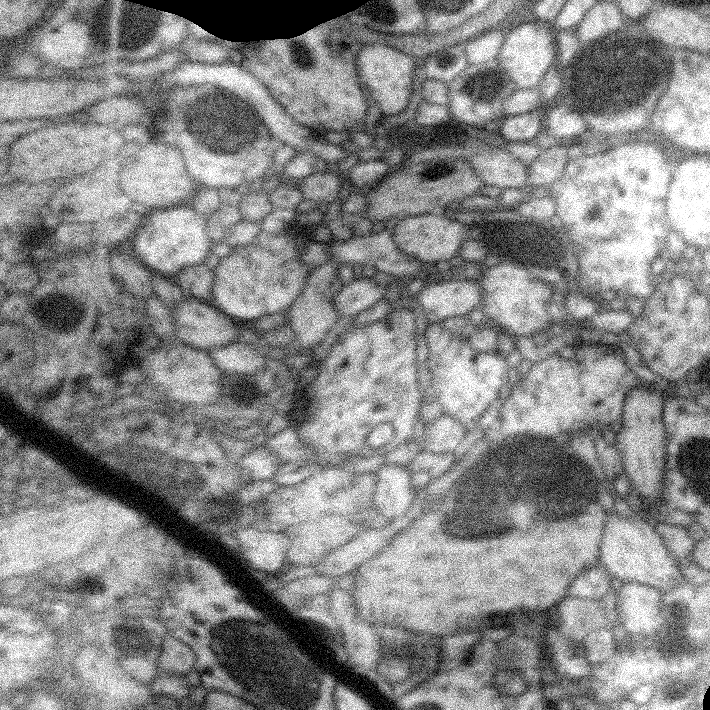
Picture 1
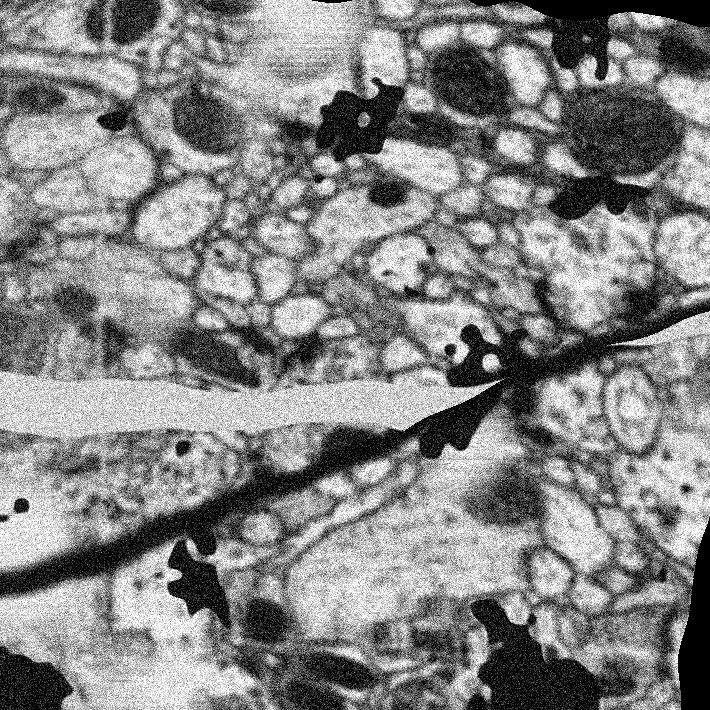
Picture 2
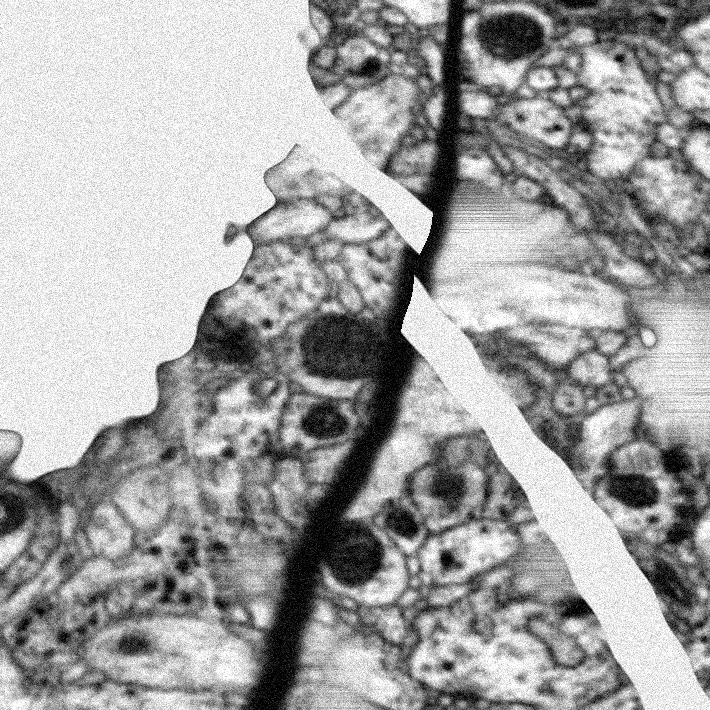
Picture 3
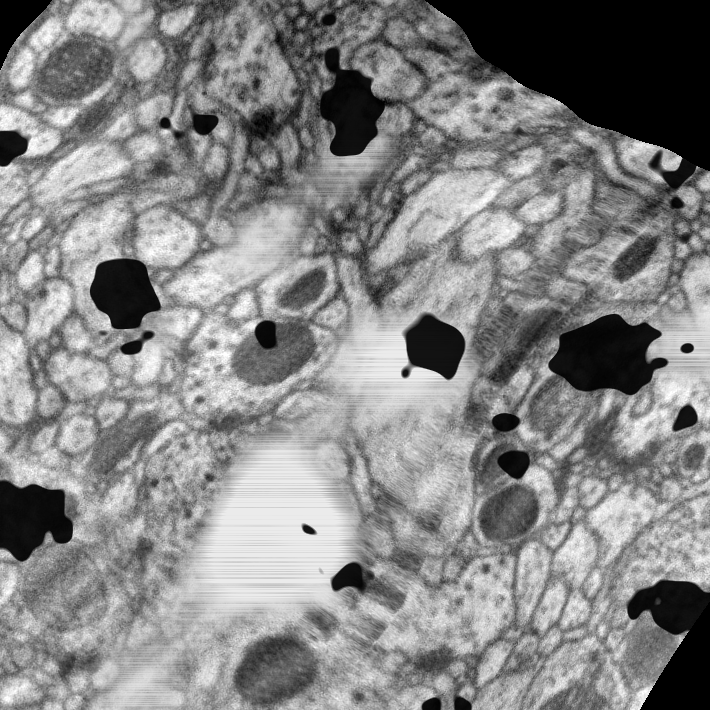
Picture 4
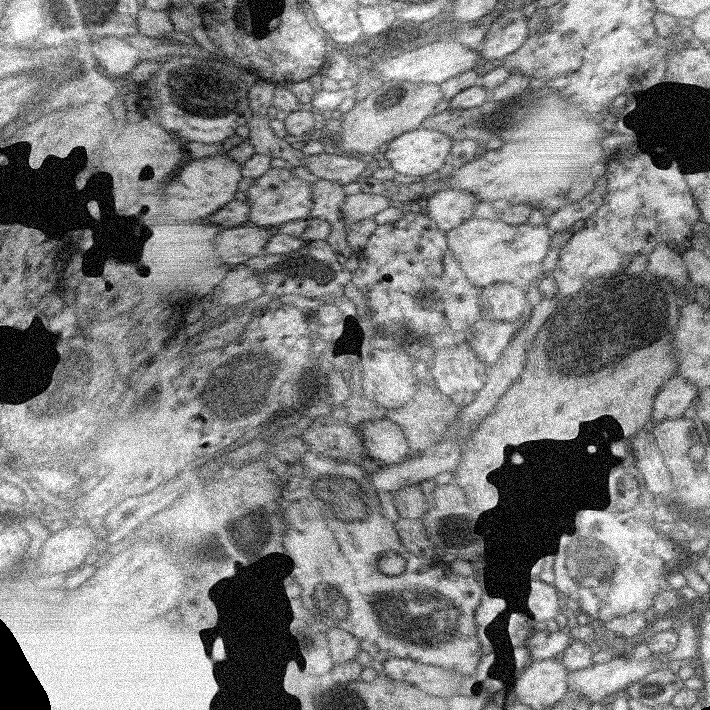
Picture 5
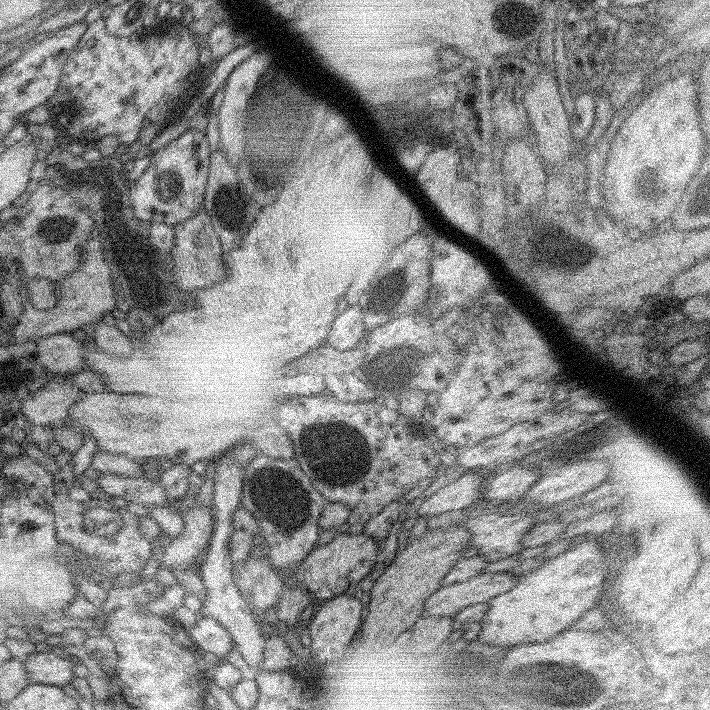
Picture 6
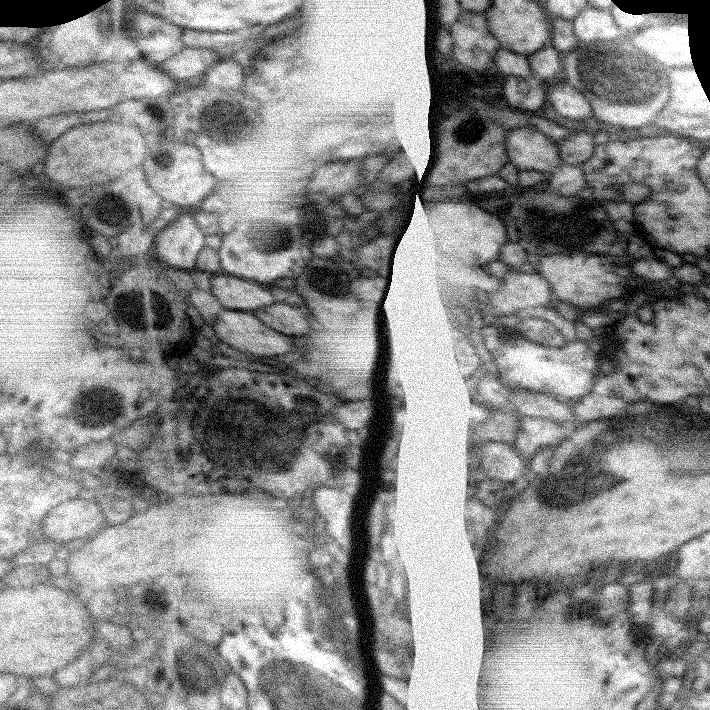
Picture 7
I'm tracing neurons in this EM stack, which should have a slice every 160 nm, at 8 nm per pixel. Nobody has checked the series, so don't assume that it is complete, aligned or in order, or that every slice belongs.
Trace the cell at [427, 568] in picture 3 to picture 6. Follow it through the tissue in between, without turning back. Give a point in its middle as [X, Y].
[170, 183]

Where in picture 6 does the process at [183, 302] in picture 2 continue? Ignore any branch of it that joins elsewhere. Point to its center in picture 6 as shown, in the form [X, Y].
[574, 480]

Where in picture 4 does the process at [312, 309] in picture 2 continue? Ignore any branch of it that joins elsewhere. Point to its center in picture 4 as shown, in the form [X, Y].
[149, 357]

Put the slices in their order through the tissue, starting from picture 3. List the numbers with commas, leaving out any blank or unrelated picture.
3, 6, 4, 2, 5, 1, 7

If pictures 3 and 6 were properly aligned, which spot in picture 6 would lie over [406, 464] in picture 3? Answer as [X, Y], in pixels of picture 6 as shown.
[246, 291]

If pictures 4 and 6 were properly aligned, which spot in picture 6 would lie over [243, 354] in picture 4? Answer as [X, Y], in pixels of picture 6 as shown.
[351, 474]

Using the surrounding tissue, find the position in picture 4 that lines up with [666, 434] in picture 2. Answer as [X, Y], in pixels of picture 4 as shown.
[440, 63]

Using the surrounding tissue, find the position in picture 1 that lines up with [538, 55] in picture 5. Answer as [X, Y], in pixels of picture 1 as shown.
[555, 201]

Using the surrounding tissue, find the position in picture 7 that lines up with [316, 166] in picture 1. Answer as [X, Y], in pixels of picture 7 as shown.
[318, 156]

